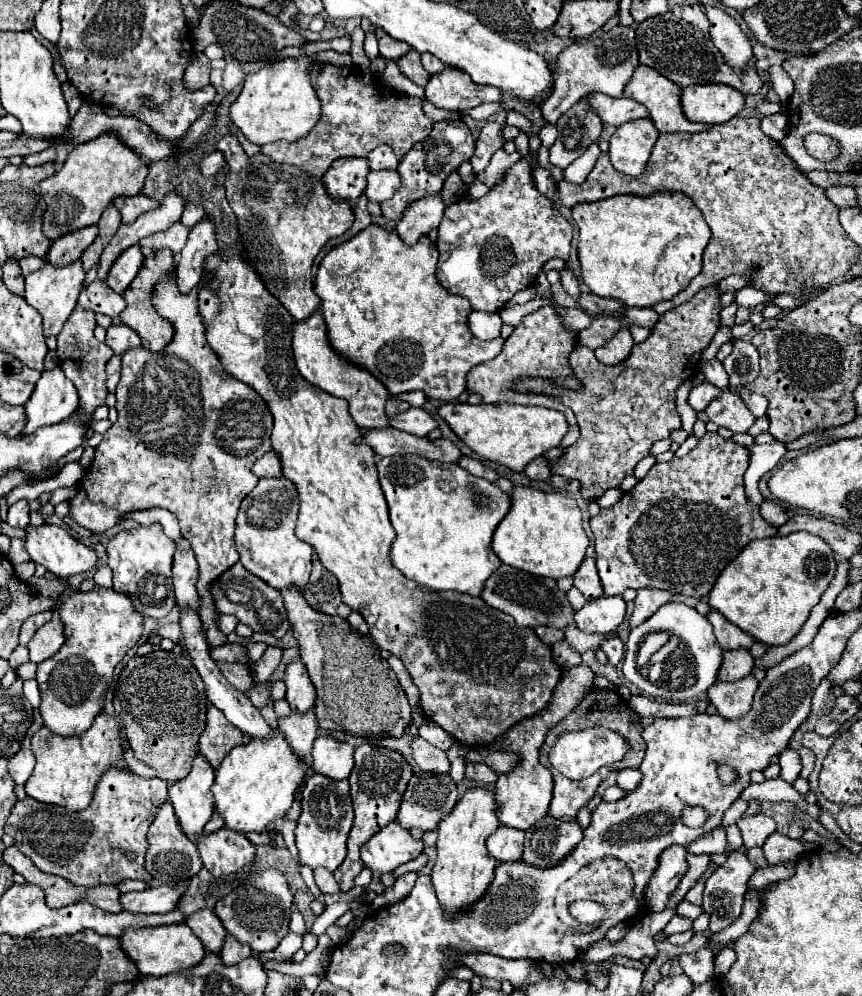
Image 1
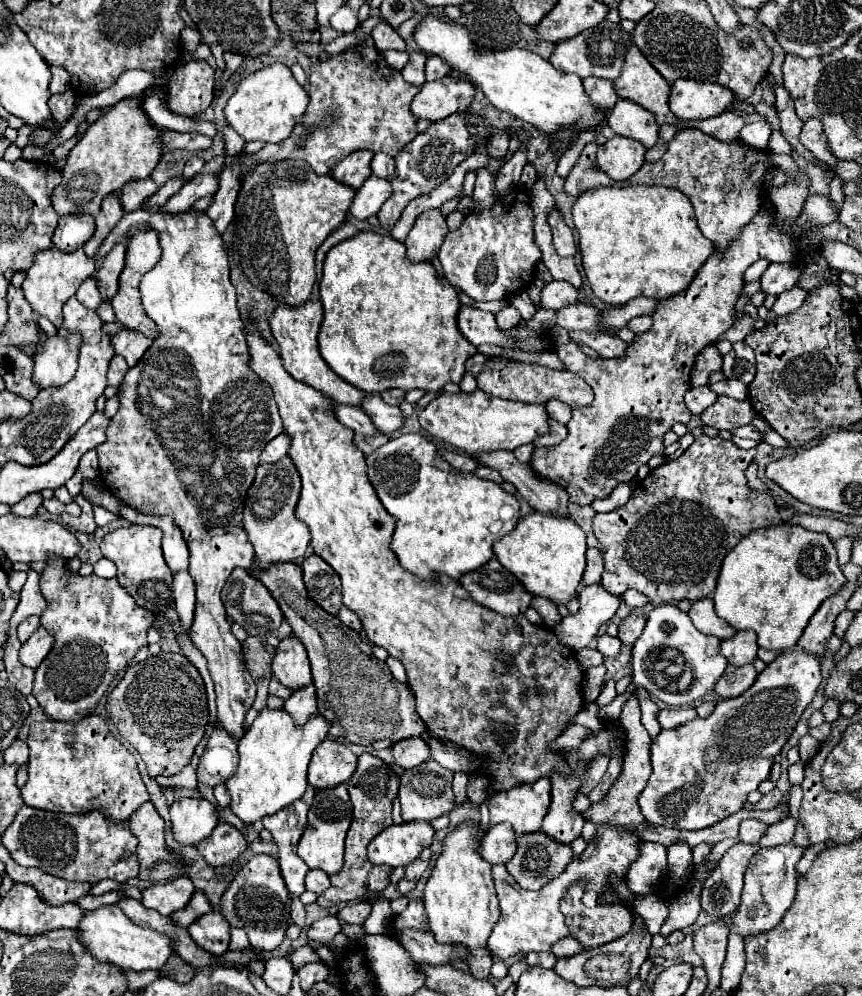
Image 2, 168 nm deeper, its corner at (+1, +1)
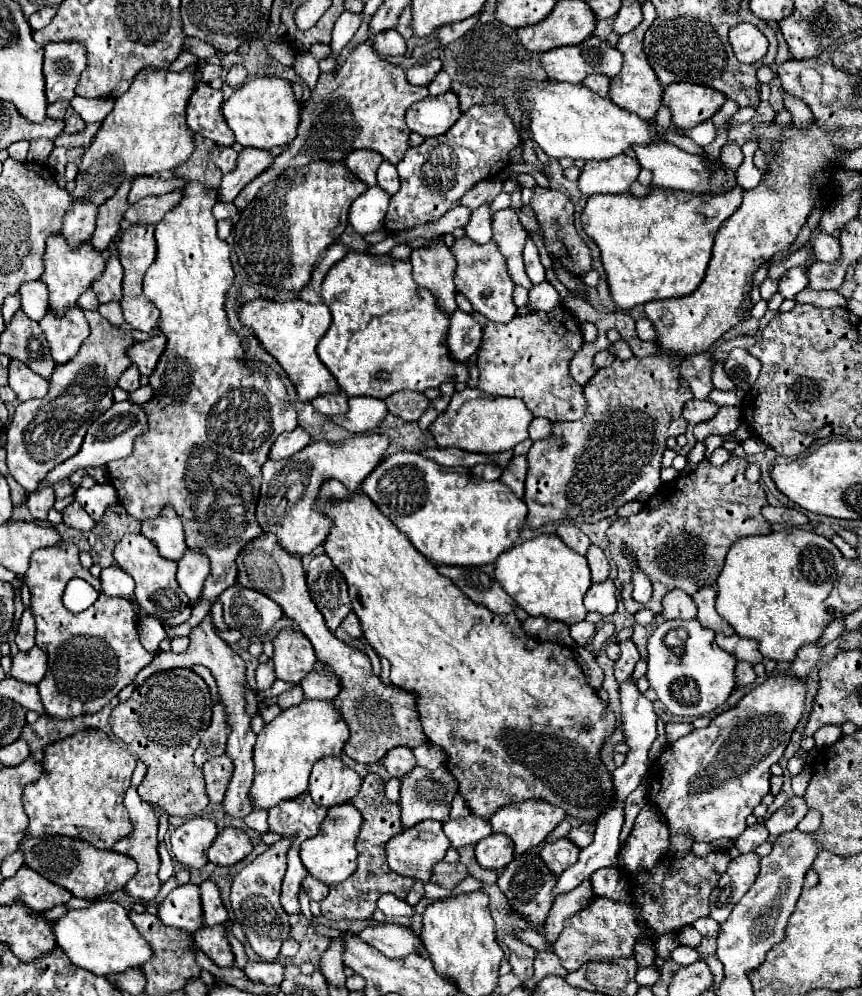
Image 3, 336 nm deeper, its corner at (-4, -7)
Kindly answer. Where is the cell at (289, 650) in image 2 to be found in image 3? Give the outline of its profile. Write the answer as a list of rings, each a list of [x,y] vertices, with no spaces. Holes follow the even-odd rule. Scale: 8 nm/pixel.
[[[298,627],[282,629],[274,639],[274,667],[276,677],[298,685],[306,673],[312,671],[316,655],[310,639]]]

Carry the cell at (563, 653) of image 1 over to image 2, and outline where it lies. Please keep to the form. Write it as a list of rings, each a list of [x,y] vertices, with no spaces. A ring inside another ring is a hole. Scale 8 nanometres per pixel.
[[[601,585],[583,587],[579,597],[581,609],[575,615],[563,617],[563,621],[553,627],[557,639],[575,653],[595,639],[599,627],[609,623],[621,605],[621,597],[607,593]]]

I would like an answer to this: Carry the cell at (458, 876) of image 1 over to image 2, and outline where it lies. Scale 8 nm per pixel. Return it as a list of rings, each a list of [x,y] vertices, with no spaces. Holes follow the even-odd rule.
[[[465,821],[449,835],[445,835],[441,851],[431,869],[431,877],[423,891],[423,901],[429,917],[429,931],[439,943],[467,945],[471,949],[471,957],[467,959],[467,963],[471,967],[471,975],[477,979],[489,977],[493,961],[487,951],[487,937],[499,921],[499,901],[495,895],[491,863],[487,863],[479,853],[485,833],[487,831],[481,829],[479,823]]]

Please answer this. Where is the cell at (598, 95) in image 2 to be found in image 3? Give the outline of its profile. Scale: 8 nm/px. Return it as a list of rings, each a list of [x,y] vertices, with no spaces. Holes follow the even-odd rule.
[[[588,75],[582,85],[586,85],[590,91],[598,91],[600,97],[608,95],[608,85],[610,85],[610,77],[604,75]]]

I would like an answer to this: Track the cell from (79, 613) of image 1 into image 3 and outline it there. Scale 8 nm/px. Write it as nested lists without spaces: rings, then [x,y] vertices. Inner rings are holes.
[[[58,541],[52,547],[36,549],[30,557],[28,571],[24,573],[24,583],[30,589],[36,645],[42,645],[48,655],[48,671],[38,683],[38,693],[50,717],[72,719],[86,713],[98,713],[154,659],[138,639],[136,607],[122,597],[108,597],[102,593],[100,579],[92,577],[90,571],[80,565],[76,545]],[[74,577],[88,581],[100,593],[80,615],[70,613],[62,605],[62,593]]]

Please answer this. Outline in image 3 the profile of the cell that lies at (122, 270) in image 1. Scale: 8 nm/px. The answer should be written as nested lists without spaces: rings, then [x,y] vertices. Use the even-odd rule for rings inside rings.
[[[118,257],[108,259],[104,273],[92,283],[92,291],[96,293],[100,303],[122,299],[122,265]]]

